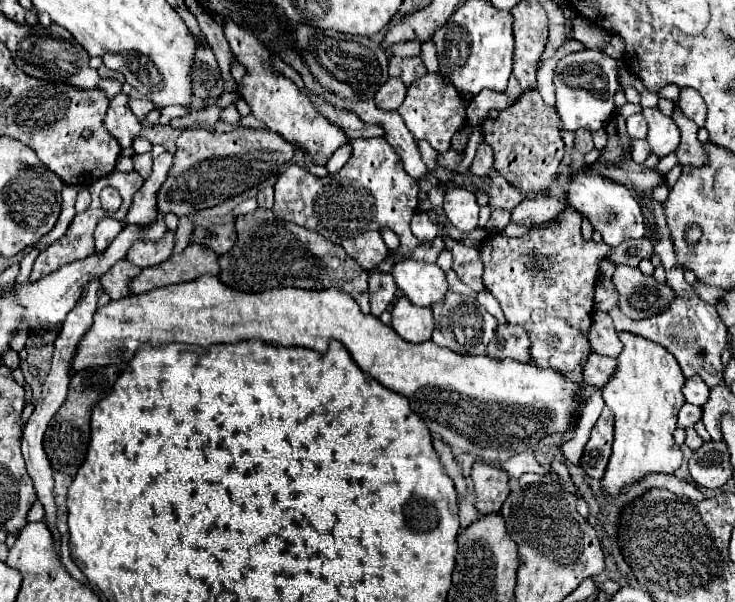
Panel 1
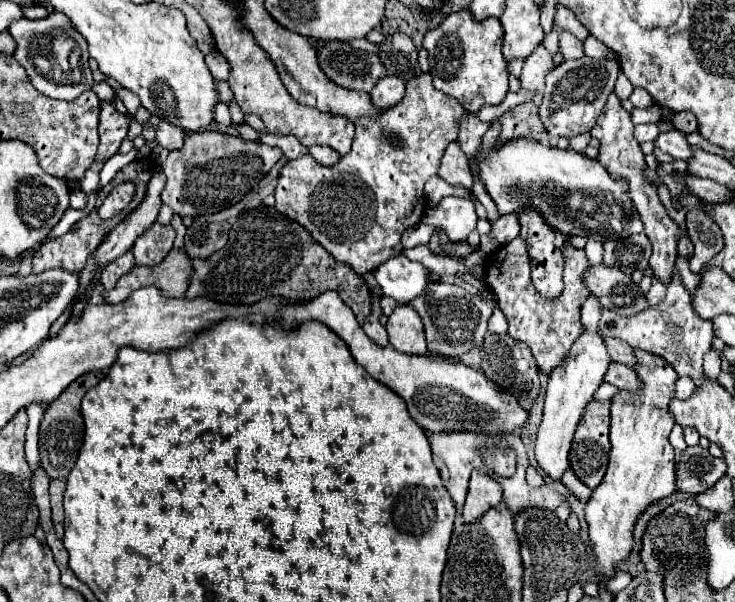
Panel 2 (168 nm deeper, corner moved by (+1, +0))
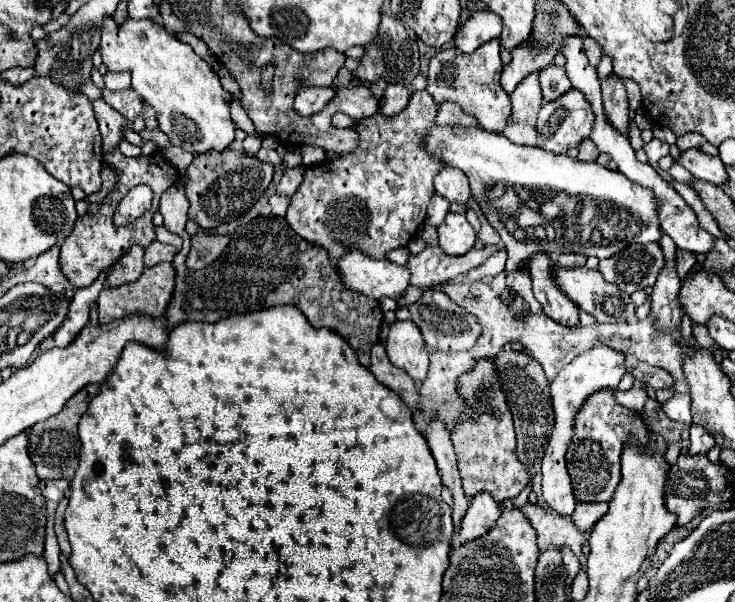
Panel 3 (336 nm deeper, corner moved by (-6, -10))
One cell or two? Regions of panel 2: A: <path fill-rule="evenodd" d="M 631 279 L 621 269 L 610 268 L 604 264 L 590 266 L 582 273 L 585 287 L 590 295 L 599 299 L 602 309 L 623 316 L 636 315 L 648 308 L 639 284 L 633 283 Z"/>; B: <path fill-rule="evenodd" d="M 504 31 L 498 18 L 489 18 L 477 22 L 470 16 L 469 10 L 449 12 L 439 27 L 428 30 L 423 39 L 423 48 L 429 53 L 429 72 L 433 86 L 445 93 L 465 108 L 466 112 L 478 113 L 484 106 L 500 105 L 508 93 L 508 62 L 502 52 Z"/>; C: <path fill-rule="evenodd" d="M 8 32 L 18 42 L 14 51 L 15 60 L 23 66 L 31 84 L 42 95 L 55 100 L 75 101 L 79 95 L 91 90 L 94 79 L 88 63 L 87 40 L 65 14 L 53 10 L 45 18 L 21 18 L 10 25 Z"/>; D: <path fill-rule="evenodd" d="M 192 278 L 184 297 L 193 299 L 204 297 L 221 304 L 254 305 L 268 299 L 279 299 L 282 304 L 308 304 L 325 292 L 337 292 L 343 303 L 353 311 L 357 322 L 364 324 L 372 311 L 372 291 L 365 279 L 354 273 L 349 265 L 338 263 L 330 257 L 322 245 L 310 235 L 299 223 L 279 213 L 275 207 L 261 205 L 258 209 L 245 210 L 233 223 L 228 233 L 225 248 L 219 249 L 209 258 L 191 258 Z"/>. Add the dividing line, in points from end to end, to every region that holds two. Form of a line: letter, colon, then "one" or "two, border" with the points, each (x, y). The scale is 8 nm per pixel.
A: one
B: one
C: one
D: one

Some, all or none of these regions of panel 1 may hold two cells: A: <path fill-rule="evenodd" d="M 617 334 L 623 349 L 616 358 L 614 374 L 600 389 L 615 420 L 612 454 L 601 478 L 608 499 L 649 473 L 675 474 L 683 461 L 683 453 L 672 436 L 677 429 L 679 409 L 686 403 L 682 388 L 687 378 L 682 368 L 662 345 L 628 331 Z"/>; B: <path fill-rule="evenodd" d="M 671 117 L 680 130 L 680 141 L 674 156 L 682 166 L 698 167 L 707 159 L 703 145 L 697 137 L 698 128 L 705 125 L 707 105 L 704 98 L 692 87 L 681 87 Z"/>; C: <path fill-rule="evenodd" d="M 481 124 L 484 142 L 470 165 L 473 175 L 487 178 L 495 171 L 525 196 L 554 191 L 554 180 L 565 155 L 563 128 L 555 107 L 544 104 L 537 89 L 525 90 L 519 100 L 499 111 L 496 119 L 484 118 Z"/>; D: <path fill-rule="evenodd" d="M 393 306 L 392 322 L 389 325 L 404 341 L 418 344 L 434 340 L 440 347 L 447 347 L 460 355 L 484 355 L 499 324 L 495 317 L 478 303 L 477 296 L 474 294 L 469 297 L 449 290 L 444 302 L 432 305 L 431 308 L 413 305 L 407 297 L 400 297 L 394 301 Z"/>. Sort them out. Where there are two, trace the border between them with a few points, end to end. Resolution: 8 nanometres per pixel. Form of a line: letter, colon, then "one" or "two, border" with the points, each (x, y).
A: one
B: two, border (676, 105), (687, 116), (698, 127)
C: two, border (484, 142), (493, 151), (494, 170)
D: two, border (431, 308), (434, 321), (434, 327), (430, 335), (431, 339)

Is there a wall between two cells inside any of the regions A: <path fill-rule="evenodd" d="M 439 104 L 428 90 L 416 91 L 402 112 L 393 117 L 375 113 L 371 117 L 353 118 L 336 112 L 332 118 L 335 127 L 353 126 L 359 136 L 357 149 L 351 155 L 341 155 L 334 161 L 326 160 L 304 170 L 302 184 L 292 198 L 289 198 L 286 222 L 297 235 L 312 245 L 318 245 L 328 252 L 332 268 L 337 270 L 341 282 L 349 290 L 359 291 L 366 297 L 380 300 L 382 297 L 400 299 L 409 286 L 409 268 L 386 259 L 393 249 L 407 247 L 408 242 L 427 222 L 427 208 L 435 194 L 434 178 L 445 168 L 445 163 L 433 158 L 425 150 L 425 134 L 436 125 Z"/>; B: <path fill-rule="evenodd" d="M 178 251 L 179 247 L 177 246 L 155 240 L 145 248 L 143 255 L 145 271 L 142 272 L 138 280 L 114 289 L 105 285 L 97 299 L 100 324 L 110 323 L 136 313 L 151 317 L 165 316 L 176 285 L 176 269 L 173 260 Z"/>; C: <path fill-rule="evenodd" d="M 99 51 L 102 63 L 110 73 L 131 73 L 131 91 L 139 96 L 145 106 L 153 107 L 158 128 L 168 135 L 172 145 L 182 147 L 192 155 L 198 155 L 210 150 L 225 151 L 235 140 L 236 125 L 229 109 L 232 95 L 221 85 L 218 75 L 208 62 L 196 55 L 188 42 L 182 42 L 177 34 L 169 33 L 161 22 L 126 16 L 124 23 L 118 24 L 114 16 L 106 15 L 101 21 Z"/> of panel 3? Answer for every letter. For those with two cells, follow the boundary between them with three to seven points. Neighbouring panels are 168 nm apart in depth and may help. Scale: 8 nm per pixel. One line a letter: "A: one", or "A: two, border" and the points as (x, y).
A: two, border (385, 258), (371, 258), (361, 250), (348, 250), (336, 262), (337, 269)
B: two, border (172, 262), (163, 261), (145, 268)
C: one

